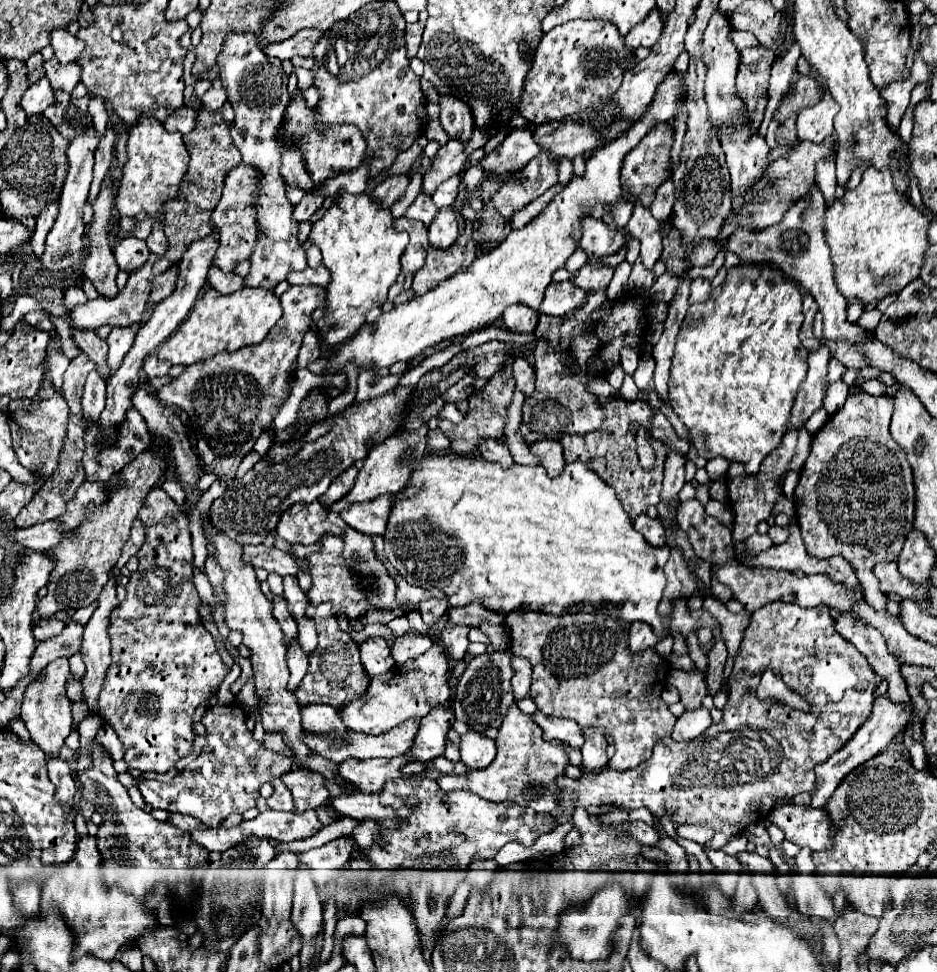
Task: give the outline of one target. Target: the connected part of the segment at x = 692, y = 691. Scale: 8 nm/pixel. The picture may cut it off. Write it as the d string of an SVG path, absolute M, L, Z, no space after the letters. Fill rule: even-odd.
M672 669L668 683L680 691L680 701L686 709L696 709L702 703L702 697L708 693L706 687L708 669Z

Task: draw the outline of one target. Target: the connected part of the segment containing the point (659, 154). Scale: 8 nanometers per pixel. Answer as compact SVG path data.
M674 121L658 123L622 161L620 183L622 199L640 201L644 207L650 207L656 195L656 189L670 179L670 149L674 143Z

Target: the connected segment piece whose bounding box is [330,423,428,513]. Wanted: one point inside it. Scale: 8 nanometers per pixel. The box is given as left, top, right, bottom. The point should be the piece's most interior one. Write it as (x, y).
(382, 472)

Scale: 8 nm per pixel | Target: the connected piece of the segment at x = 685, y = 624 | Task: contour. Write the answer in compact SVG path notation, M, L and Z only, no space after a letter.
M686 599L674 601L672 619L670 619L670 635L674 635L674 633L688 635L690 631L696 631L700 627L716 627L716 625L718 625L718 621L708 611L700 609L700 611L688 613Z

